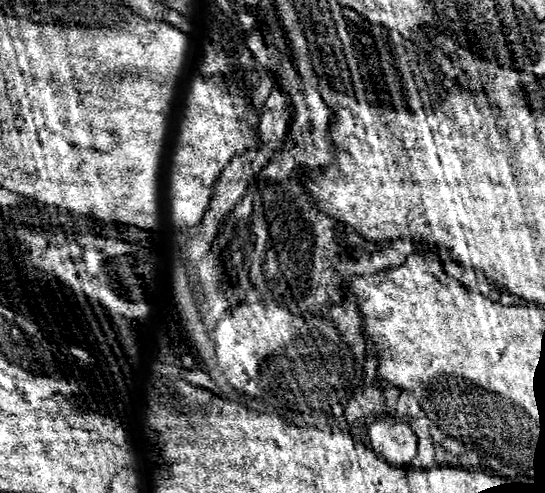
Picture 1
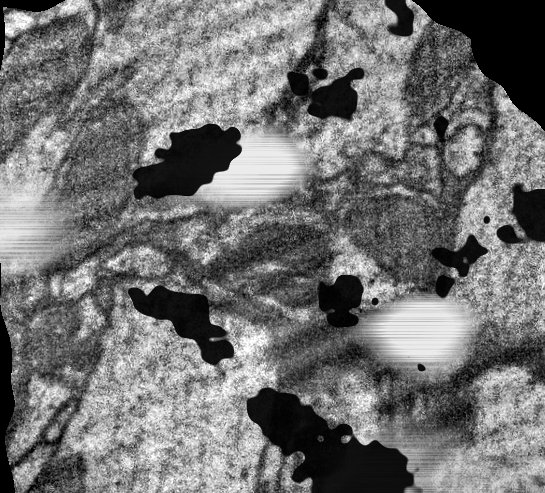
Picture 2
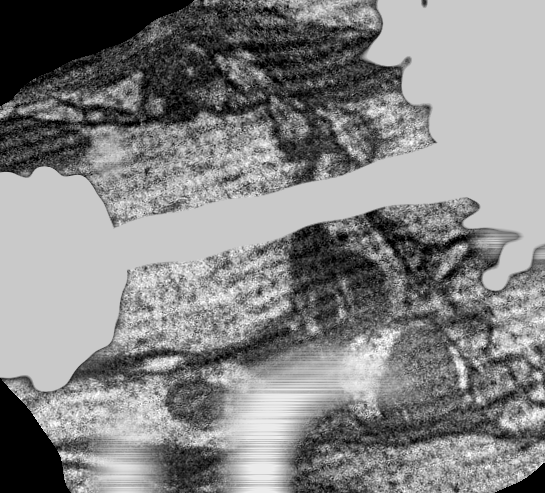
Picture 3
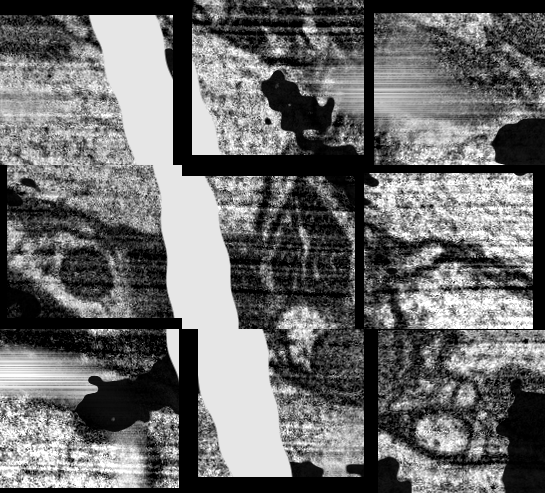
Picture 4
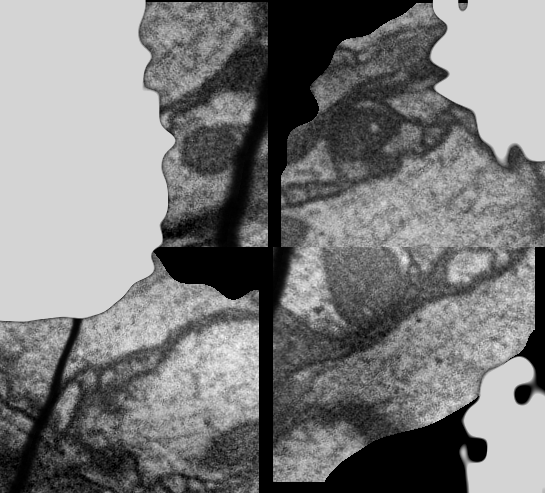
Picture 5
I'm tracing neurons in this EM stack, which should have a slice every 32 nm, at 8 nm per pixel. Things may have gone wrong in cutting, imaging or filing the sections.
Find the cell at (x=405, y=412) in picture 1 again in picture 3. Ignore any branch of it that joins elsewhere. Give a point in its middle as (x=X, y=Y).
(x=521, y=369)

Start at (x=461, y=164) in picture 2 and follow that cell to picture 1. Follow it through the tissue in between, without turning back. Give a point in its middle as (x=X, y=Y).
(x=391, y=440)

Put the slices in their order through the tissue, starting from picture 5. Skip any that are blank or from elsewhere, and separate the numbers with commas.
5, 3, 2, 4, 1

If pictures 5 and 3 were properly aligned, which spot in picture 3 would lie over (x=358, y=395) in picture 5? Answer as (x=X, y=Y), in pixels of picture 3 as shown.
(x=367, y=486)

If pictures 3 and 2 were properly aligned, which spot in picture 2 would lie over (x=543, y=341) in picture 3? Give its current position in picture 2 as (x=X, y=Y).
(x=404, y=104)

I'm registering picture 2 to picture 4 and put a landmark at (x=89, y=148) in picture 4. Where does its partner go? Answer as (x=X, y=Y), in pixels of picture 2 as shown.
(x=169, y=444)

